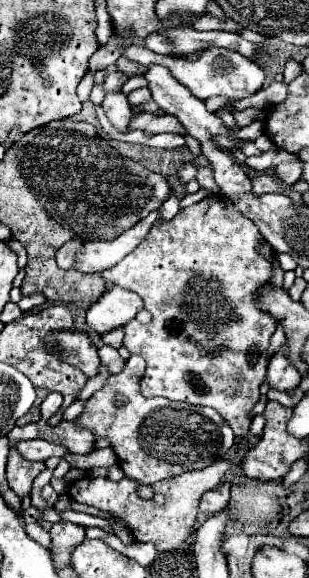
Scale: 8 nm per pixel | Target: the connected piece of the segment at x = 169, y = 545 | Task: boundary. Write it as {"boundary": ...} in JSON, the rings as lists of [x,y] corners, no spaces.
{"boundary":[[[221,460],[209,468],[187,471],[177,478],[155,482],[151,488],[155,490],[155,494],[165,496],[163,506],[157,506],[153,500],[143,500],[137,494],[141,484],[131,478],[123,478],[119,482],[111,482],[107,478],[81,478],[69,484],[69,496],[75,502],[89,504],[97,510],[103,510],[121,518],[137,542],[153,542],[159,552],[167,552],[167,550],[177,548],[181,542],[185,542],[185,538],[193,532],[197,516],[199,516],[201,496],[207,490],[213,490],[217,484],[225,482],[227,470],[229,470],[229,462]]]}

